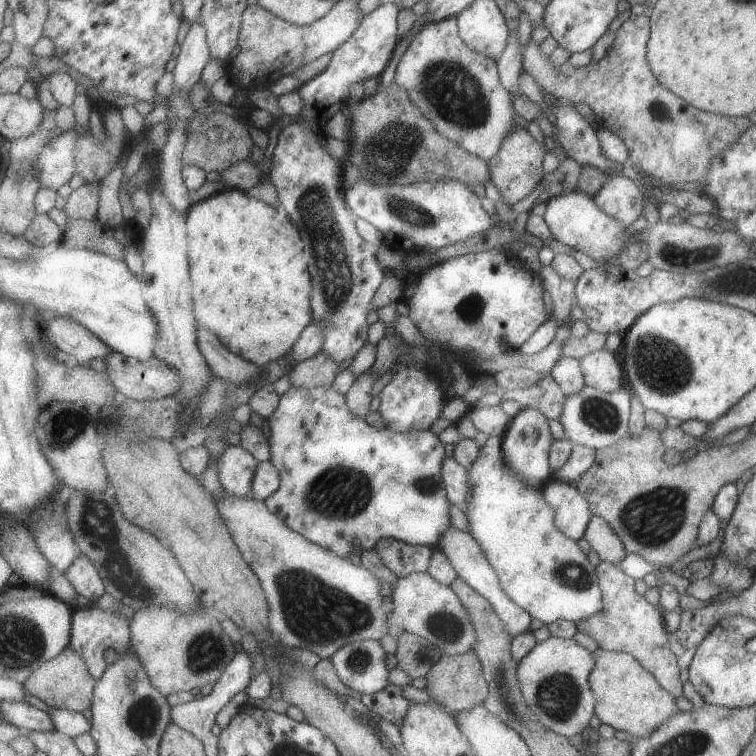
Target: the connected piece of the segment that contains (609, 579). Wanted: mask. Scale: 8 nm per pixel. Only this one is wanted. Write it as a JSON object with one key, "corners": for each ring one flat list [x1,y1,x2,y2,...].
{"corners":[[600,561,594,569,601,590,601,608,583,620,577,620,576,630,593,638,598,648,630,654,663,690,674,698,682,696,680,670,675,654,669,650,669,631,663,622,662,610,635,591,635,580,618,565]]}

